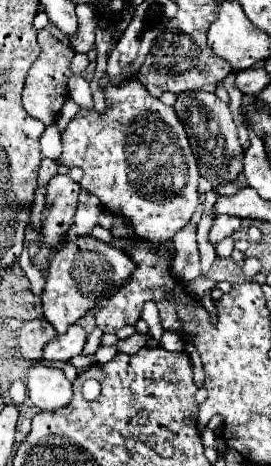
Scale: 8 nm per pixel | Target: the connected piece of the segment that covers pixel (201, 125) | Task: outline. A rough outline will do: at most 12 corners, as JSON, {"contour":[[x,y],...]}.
{"contour":[[180,92],[174,110],[214,188],[236,182],[244,150],[228,104]]}

